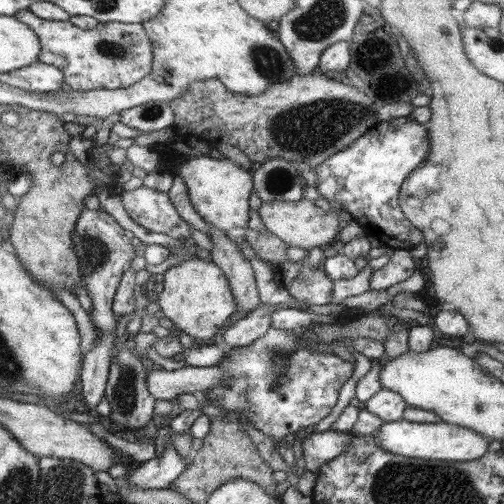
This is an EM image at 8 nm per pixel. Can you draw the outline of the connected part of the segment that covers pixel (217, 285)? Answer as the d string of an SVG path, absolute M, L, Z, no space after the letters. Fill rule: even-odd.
M200 258L184 261L167 269L159 279L162 279L164 285L156 301L160 304L160 313L176 324L175 328L196 338L197 343L204 343L218 334L222 324L236 312L236 299L229 279L225 271L214 262L204 262Z

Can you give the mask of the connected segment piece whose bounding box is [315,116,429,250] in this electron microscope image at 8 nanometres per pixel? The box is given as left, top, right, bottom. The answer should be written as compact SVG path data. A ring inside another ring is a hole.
M410 116L380 122L350 146L339 150L315 168L317 174L315 188L320 196L329 202L342 204L343 210L351 214L351 218L363 228L364 234L369 238L379 240L382 245L392 249L411 250L424 241L424 234L405 217L404 211L400 210L400 188L405 183L406 176L422 164L429 153L428 136L428 128L424 128Z

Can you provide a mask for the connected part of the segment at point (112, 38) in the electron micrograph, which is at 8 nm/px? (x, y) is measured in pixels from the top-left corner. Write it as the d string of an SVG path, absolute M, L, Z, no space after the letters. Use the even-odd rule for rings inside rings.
M20 10L18 14L14 14L14 18L21 20L38 35L38 41L42 43L39 61L49 63L62 70L64 81L72 90L86 92L94 89L106 89L115 91L136 84L136 82L146 78L153 70L154 44L150 36L146 35L142 23L100 22L96 28L82 30L81 27L74 26L69 21L48 21L38 18L30 10Z

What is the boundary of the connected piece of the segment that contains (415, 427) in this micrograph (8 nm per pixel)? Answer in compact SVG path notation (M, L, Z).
M403 418L396 422L383 423L374 435L384 451L407 458L422 458L426 461L428 459L456 460L456 462L478 460L488 452L490 443L487 438L463 426L448 424L444 421L438 424L420 424L408 422Z

